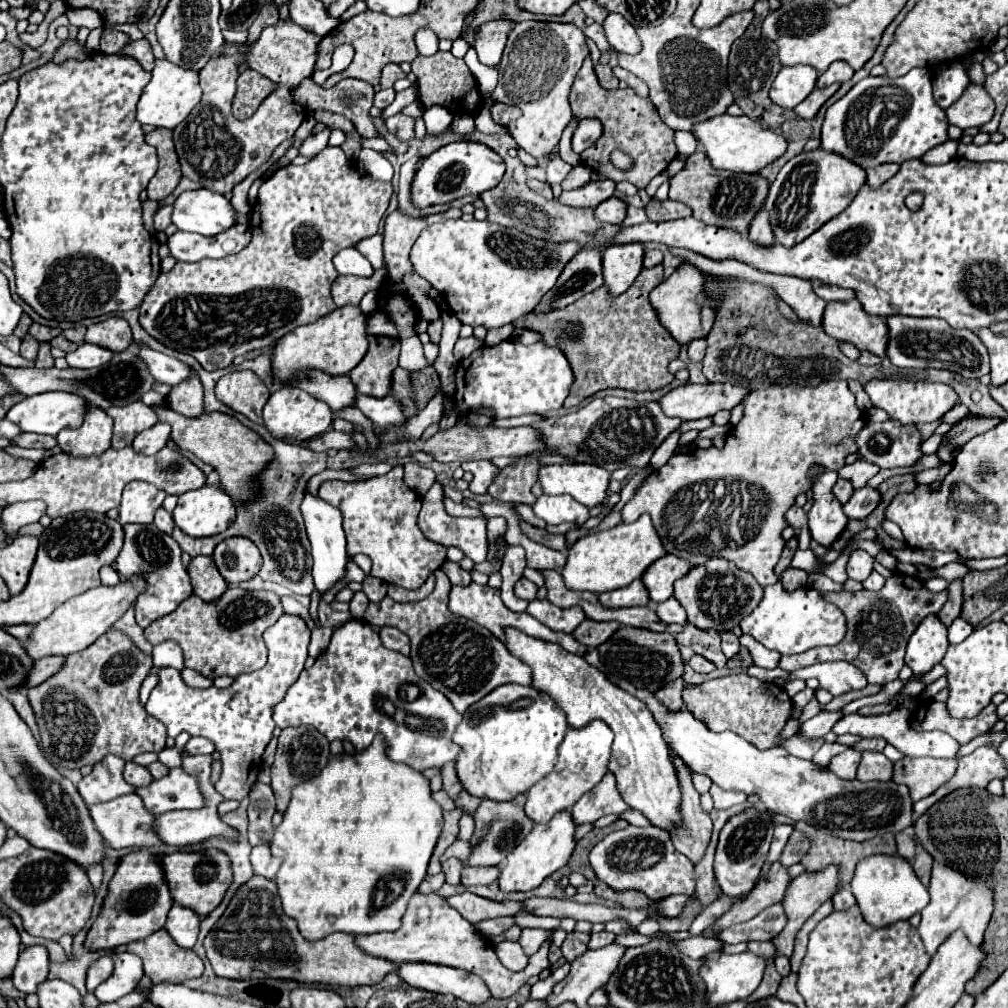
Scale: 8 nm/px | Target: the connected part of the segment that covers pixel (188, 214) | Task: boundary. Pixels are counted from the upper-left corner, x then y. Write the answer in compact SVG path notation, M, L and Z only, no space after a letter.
M207 189L183 191L173 203L171 221L181 231L201 235L217 235L235 223L231 203L221 195Z

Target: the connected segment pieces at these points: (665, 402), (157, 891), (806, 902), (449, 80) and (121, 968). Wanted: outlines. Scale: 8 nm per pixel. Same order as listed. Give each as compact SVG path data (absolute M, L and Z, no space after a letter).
M685 383L663 395L659 405L667 417L689 421L711 417L721 409L733 409L747 397L747 393L749 389L741 389L731 383Z
M147 849L131 851L119 861L113 879L109 881L109 891L103 899L101 911L87 933L85 949L115 949L119 945L147 939L151 933L165 925L171 907L173 899L169 895L165 875L159 865L159 857L151 855Z
M827 867L819 873L803 873L789 883L789 889L783 897L787 925L779 937L773 939L777 955L793 955L793 939L801 925L817 911L823 901L833 897L837 889L837 867Z
M437 51L431 57L419 55L411 63L411 71L417 77L417 87L421 91L421 105L425 109L429 109L433 105L439 105L439 107L445 107L447 111L451 111L453 115L471 115L471 117L475 117L479 113L479 109L483 105L483 99L479 95L475 77L469 71L469 67L465 65L465 61L453 57L451 51Z
M119 953L115 959L115 971L107 981L103 982L94 991L96 998L102 1003L116 1001L135 989L139 979L143 977L141 959L133 953Z

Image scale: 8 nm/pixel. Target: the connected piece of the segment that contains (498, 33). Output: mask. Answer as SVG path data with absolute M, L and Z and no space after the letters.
M501 17L501 19L493 19L493 21L485 21L479 29L475 29L475 43L473 49L479 55L479 61L483 65L499 65L507 35L511 33L515 21Z

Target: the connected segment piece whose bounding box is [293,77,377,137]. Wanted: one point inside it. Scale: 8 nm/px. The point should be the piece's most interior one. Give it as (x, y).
(353, 98)

